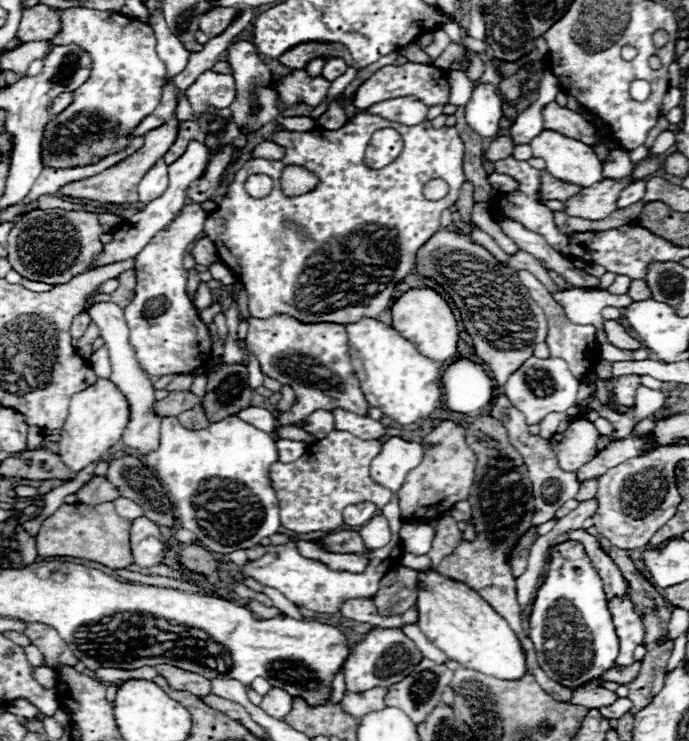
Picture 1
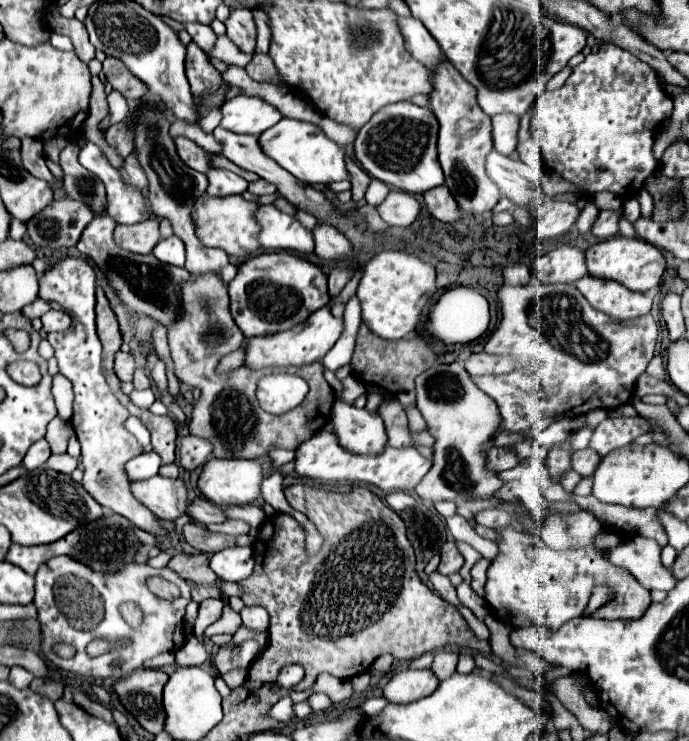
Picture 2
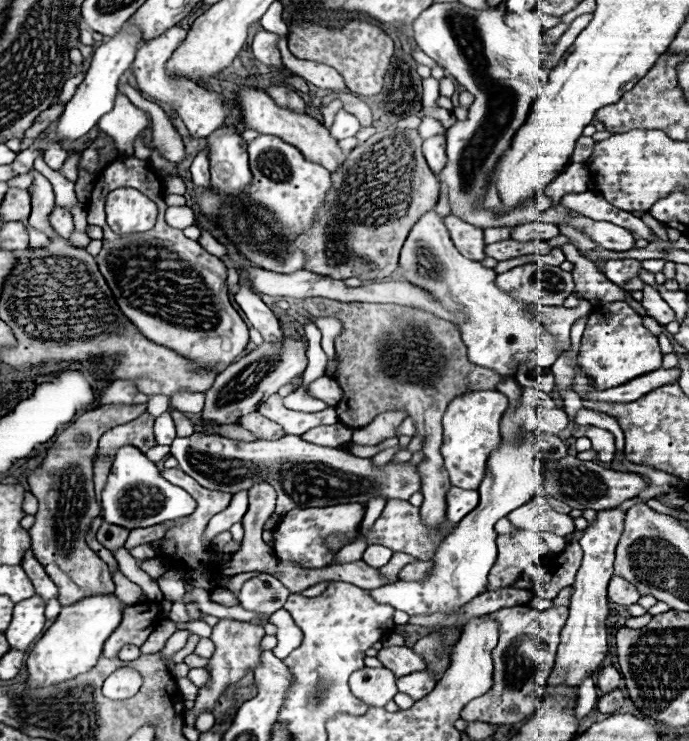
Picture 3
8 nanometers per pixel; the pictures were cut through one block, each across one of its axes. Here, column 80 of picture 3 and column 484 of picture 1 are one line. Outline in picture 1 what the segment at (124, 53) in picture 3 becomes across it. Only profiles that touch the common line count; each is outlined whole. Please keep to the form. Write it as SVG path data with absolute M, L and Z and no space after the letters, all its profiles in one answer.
M478 84L472 90L472 98L466 104L466 122L484 138L492 138L498 132L502 118L502 98L496 94L496 86Z

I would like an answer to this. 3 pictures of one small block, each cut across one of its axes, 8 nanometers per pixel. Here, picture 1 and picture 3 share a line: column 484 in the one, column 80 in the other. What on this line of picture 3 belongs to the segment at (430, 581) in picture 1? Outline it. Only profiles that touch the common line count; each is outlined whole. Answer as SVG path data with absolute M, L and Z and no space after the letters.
M96 594L84 598L72 606L64 606L56 622L44 632L44 636L34 644L26 660L26 686L28 688L46 688L70 680L72 676L92 670L102 654L102 644L118 628L122 620L124 606L120 600L110 594Z

